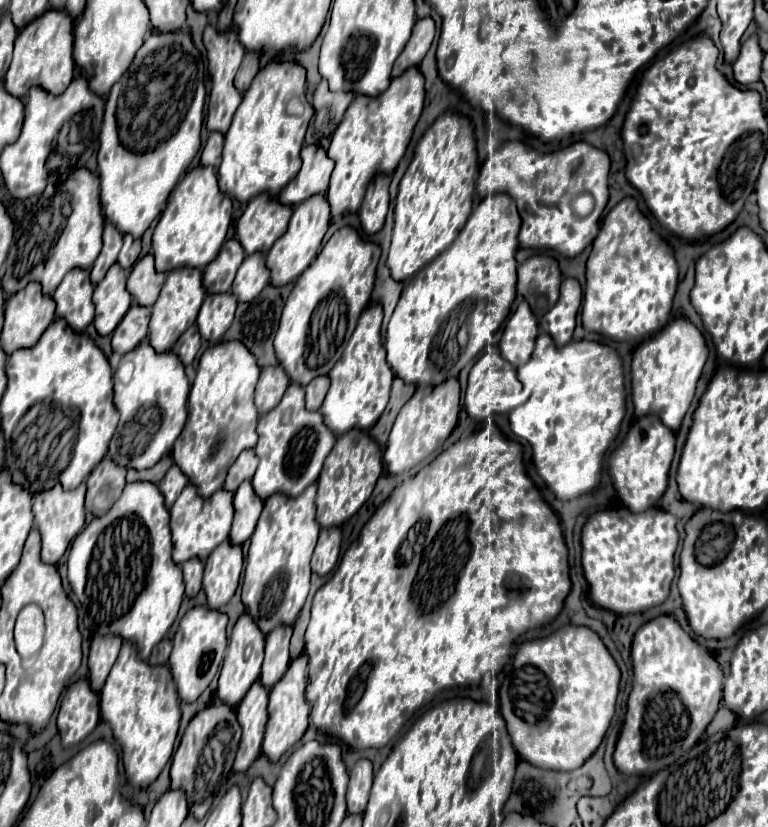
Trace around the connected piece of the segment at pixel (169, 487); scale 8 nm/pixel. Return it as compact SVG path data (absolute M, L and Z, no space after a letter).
M172 464L172 468L168 468L168 476L164 476L164 480L160 480L160 484L158 484L168 508L172 506L172 502L176 500L176 496L180 494L180 490L184 488L186 482L188 482L188 478L180 472L180 468L176 468L176 464Z

